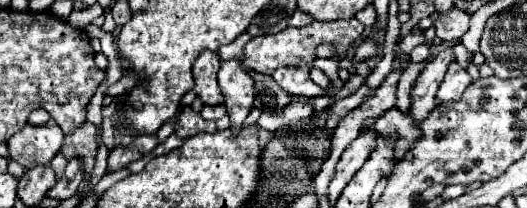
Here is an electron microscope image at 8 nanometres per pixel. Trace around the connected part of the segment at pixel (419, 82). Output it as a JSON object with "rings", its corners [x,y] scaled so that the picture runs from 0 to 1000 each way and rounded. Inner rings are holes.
{"rings":[[[858,236],[839,245],[793,361],[793,380],[789,380],[789,399],[782,409],[782,438],[778,438],[778,534],[774,534],[774,553],[786,572],[786,591],[797,591],[801,572],[808,572],[808,553],[824,524],[827,438],[839,399],[846,332],[850,332],[850,303],[858,303],[858,293],[861,293]]]}

